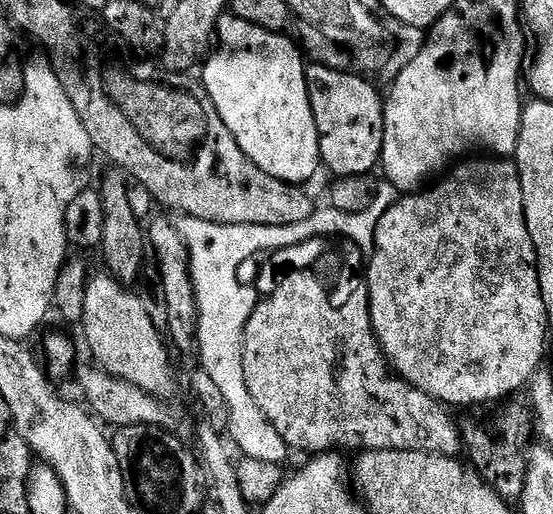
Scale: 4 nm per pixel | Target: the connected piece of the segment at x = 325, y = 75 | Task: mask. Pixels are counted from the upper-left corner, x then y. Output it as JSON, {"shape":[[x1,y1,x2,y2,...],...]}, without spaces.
{"shape":[[311,63,306,70,308,98,312,102,312,114,316,118,316,130,320,142,321,163,335,177,370,176,373,168,379,167,384,146,384,96,369,84,365,75,354,72,341,72,326,64]]}

